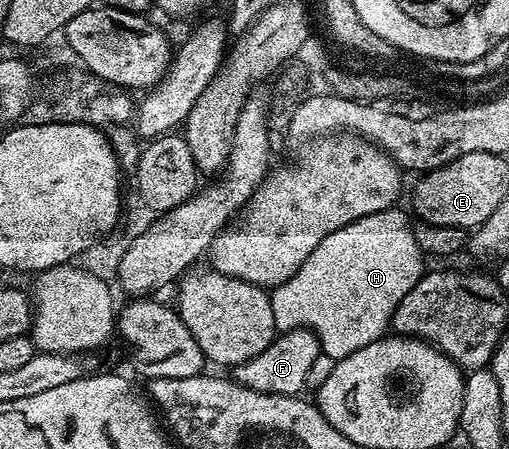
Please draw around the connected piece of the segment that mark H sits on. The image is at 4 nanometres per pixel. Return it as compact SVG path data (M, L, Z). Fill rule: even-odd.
M394 206L379 214L367 214L367 218L359 218L327 234L327 238L311 250L307 262L303 262L287 282L269 292L271 314L275 314L278 333L310 328L319 338L322 353L338 361L347 358L347 354L355 354L355 350L363 350L363 346L382 339L390 331L399 302L407 298L411 286L415 286L427 271L426 257L419 242L415 242L413 224L399 209Z

